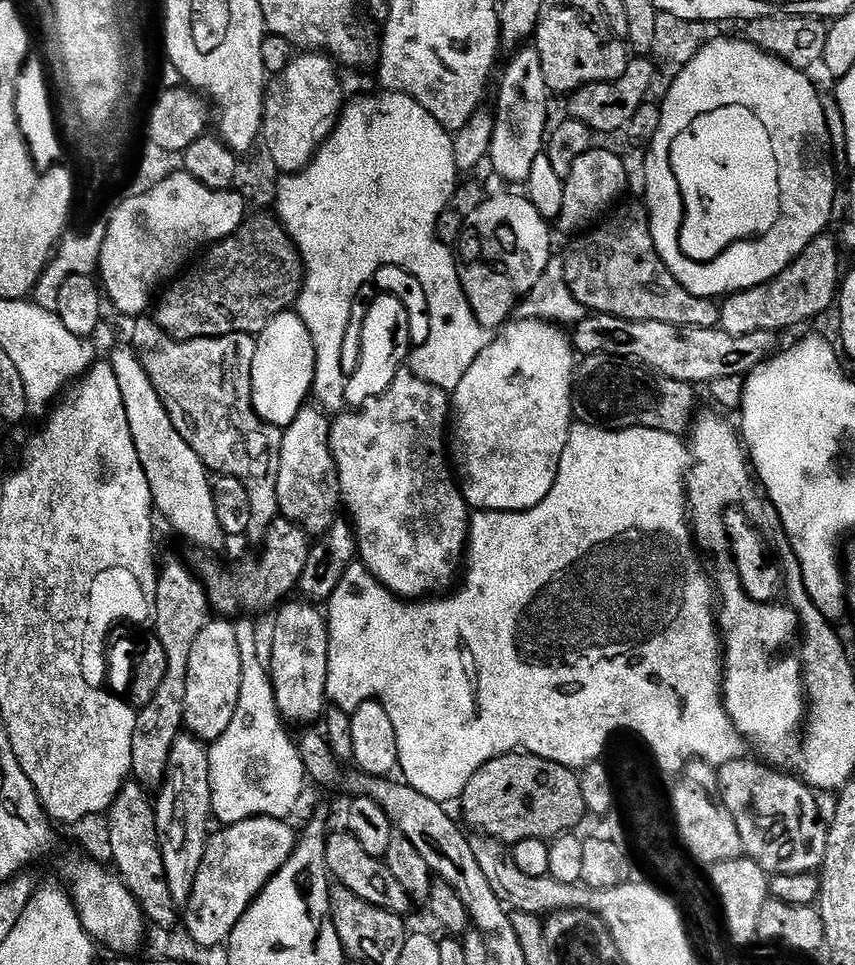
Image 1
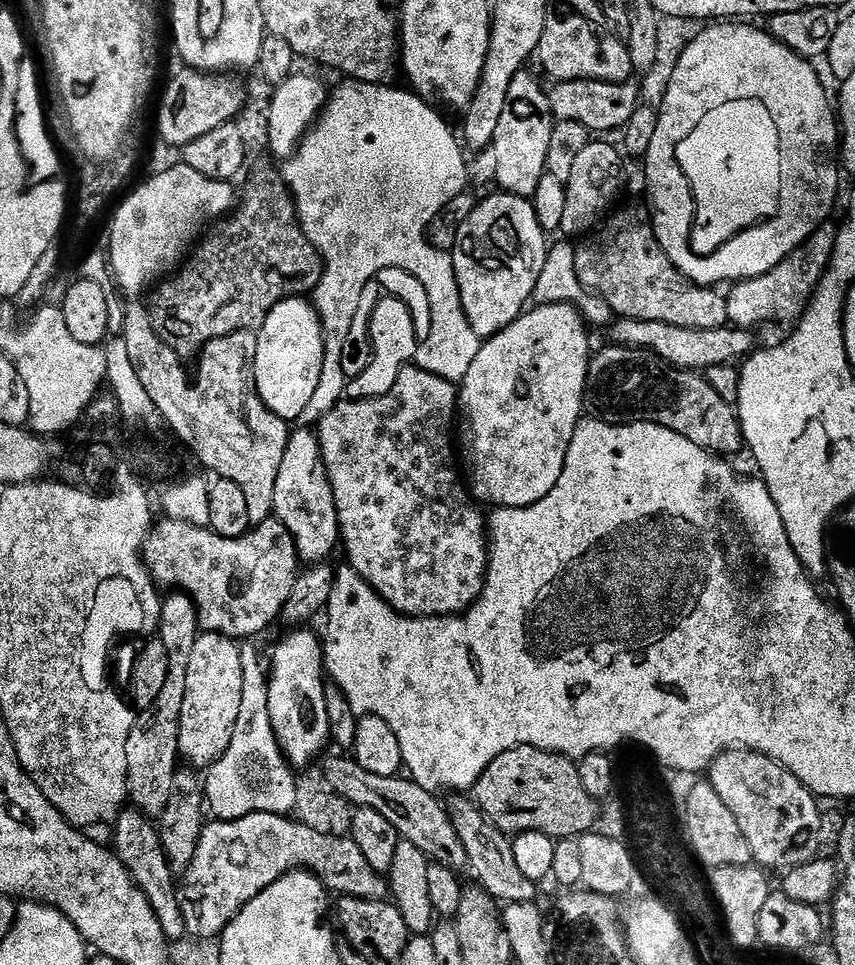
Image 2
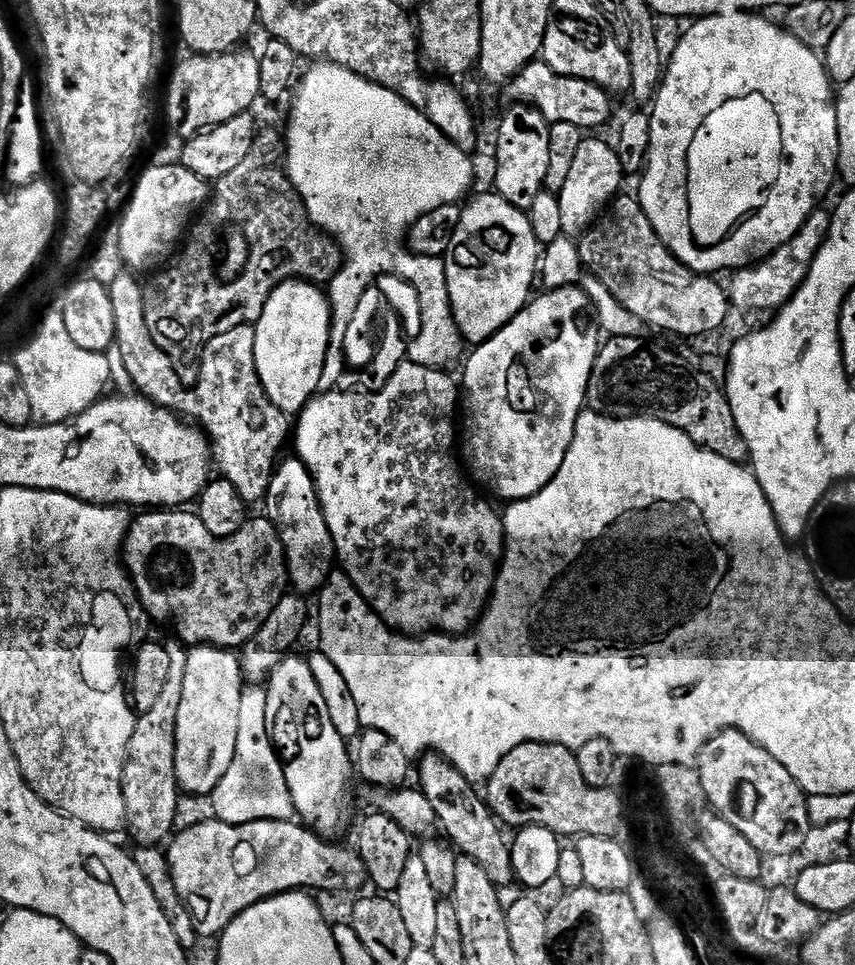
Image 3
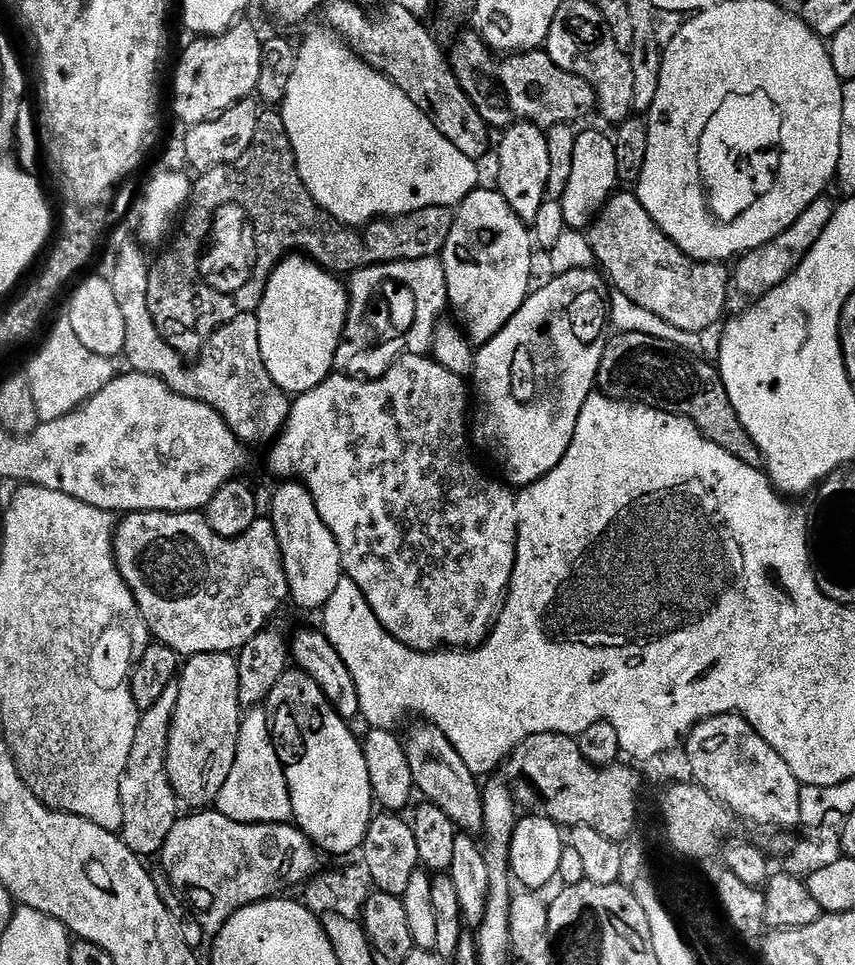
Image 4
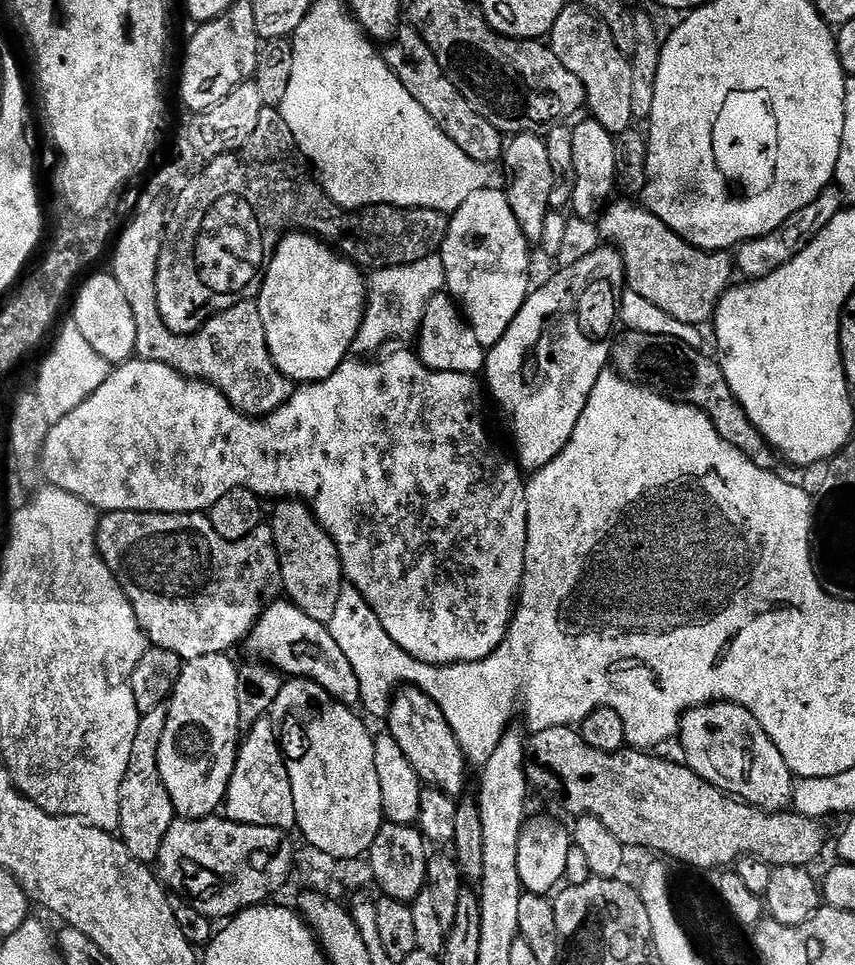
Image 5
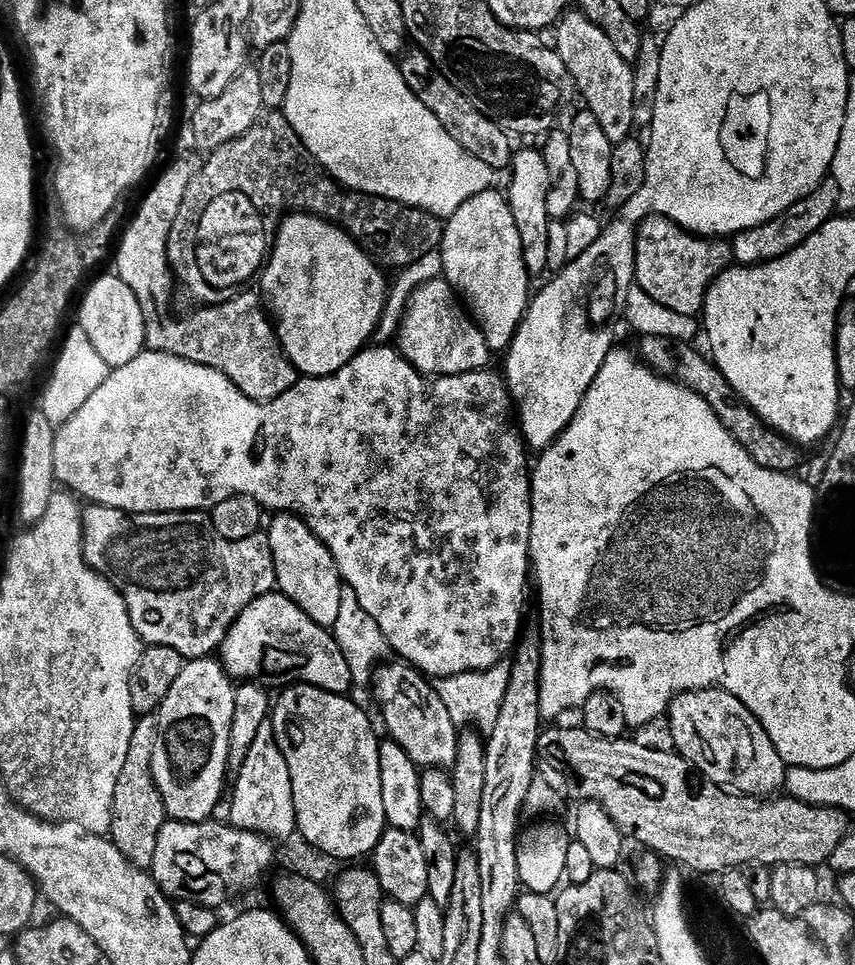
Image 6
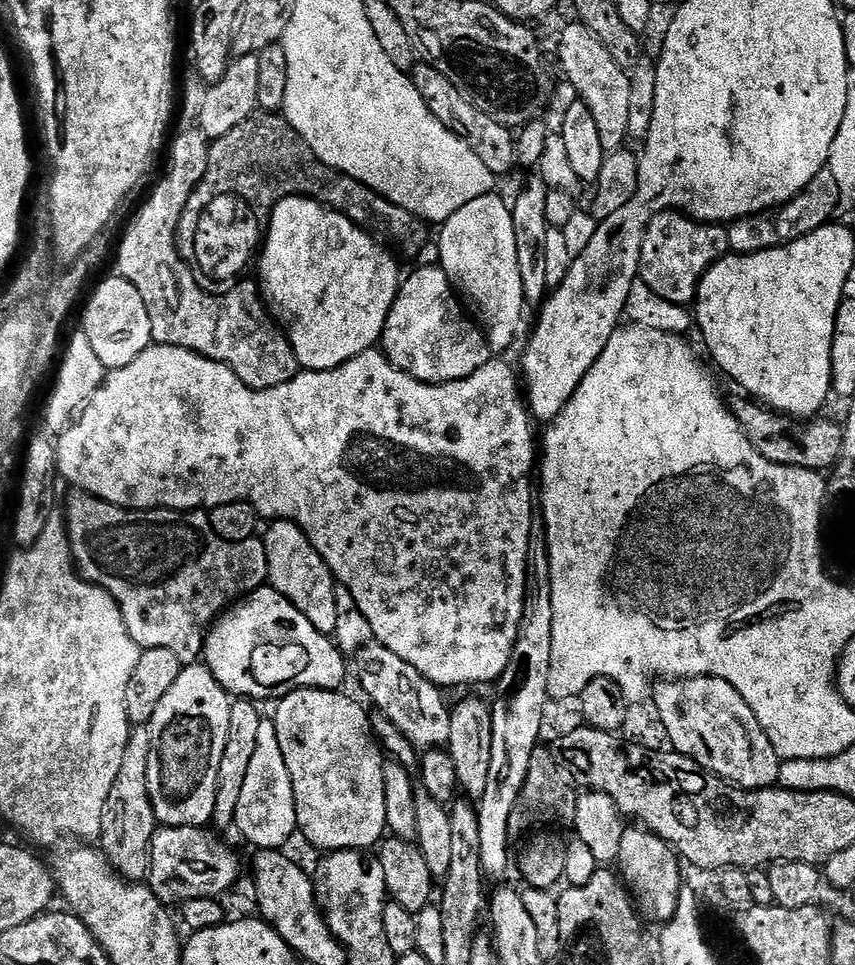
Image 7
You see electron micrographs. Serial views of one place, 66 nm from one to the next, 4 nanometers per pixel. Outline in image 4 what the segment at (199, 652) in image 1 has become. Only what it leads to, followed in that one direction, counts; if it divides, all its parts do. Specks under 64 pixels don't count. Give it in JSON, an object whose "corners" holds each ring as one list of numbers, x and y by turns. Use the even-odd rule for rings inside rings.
{"corners":[[207,652,187,657,178,676,178,702,172,715,170,738,168,739,168,777,176,791,177,801,192,806,208,806,215,801,236,757,236,743,240,737,242,701,238,690,238,666,236,657,230,652]]}

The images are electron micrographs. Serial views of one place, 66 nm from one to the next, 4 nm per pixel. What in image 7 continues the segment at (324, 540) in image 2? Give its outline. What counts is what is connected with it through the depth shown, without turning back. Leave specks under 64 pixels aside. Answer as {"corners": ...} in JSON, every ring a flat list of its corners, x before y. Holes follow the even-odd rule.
{"corners":[[274,520,267,525,268,533,262,536,266,546,268,584,278,594,285,596,302,614,306,614,310,626,324,636,332,636,338,626,338,581,326,566,322,554,314,550,310,538,293,520]]}

